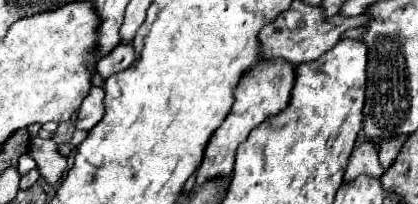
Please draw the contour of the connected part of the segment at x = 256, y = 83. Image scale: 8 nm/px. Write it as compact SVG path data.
M284 60L258 62L254 68L244 72L244 76L240 78L240 84L236 86L234 106L232 106L228 118L214 132L214 136L210 138L210 142L206 146L202 166L196 172L196 184L198 186L208 182L208 180L224 178L224 176L232 174L232 170L234 170L234 154L236 154L238 144L248 138L252 128L256 128L258 124L266 122L270 116L280 114L284 108L288 108L290 94L292 94L292 88L294 88L294 78L296 78L294 66L284 62Z

